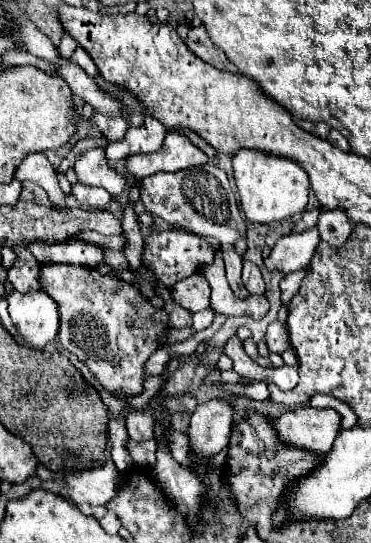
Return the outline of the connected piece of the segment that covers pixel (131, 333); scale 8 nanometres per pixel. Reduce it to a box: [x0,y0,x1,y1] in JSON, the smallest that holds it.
[40,264,168,398]

